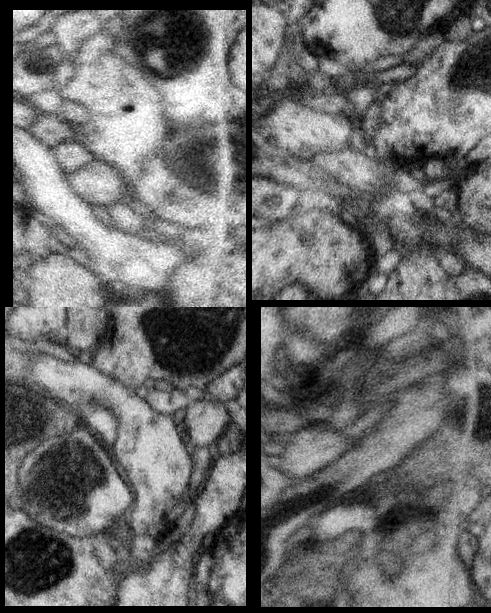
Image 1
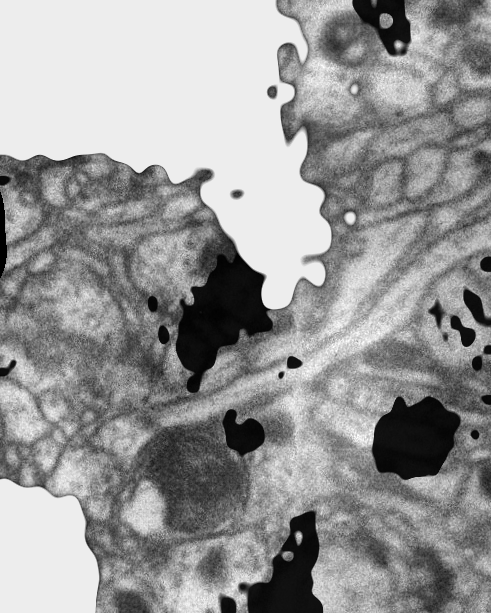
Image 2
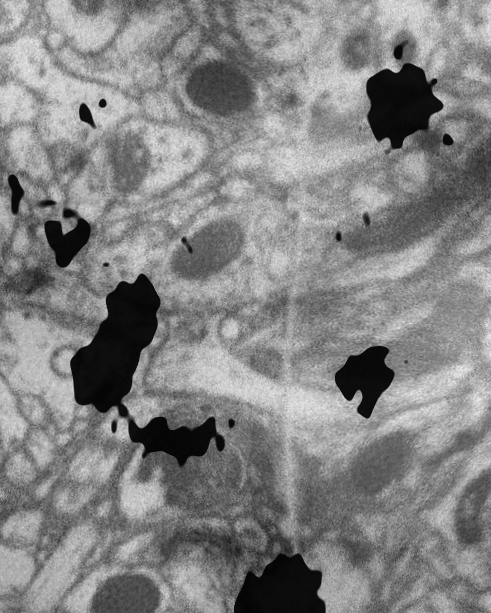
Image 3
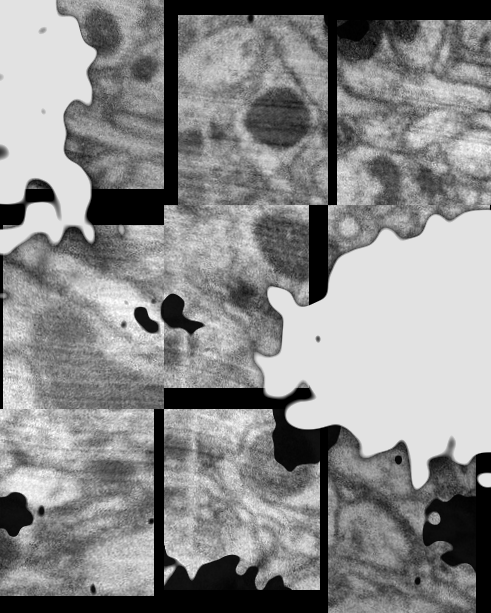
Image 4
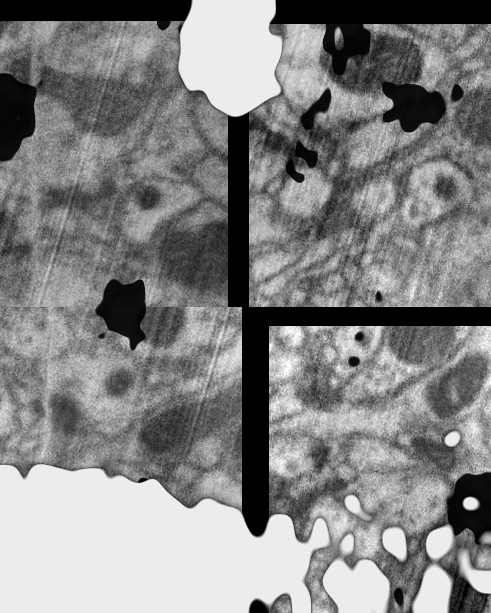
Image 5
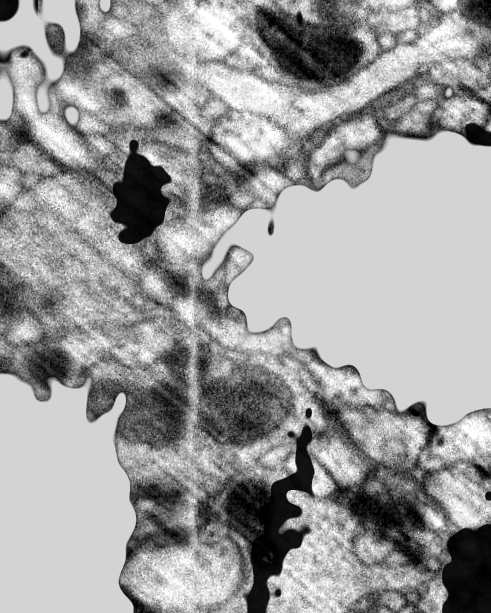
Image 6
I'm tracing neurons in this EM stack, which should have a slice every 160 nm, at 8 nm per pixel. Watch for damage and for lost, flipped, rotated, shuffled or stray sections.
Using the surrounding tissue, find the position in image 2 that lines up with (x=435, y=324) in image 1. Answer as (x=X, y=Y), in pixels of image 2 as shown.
(x=329, y=333)

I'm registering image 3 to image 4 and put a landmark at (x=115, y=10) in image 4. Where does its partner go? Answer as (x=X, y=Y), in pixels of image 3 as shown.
(x=391, y=7)

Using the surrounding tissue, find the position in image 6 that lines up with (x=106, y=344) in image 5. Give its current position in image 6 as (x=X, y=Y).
(x=134, y=45)

